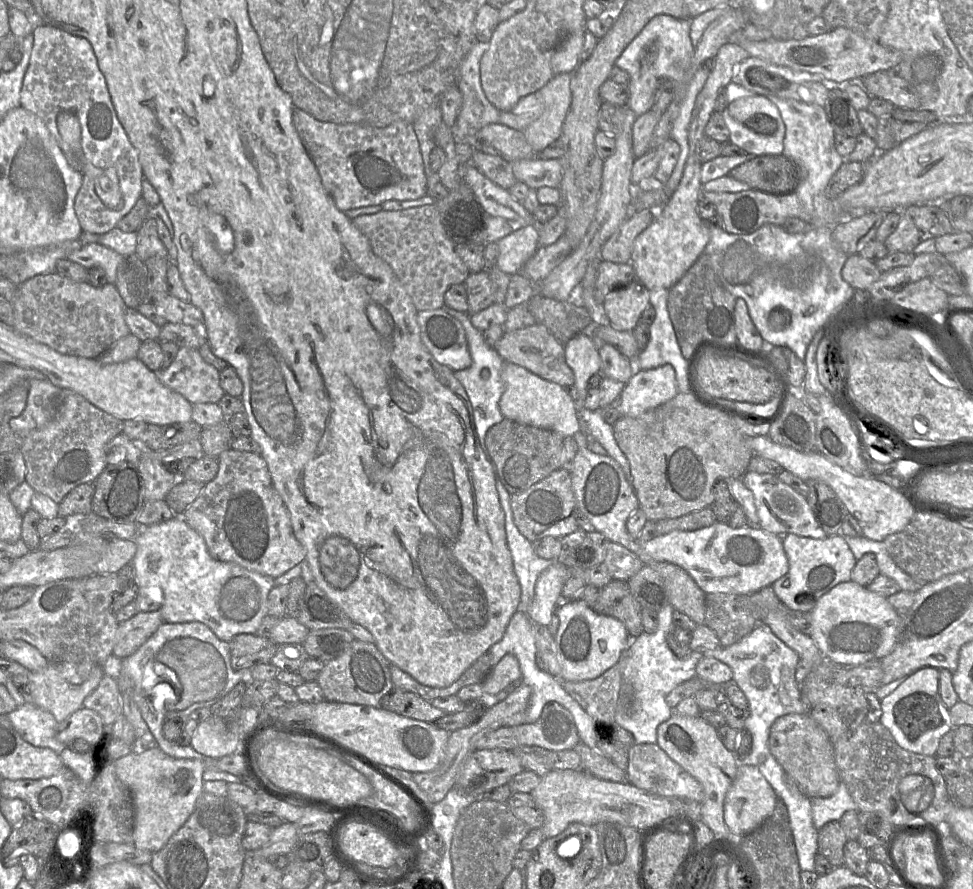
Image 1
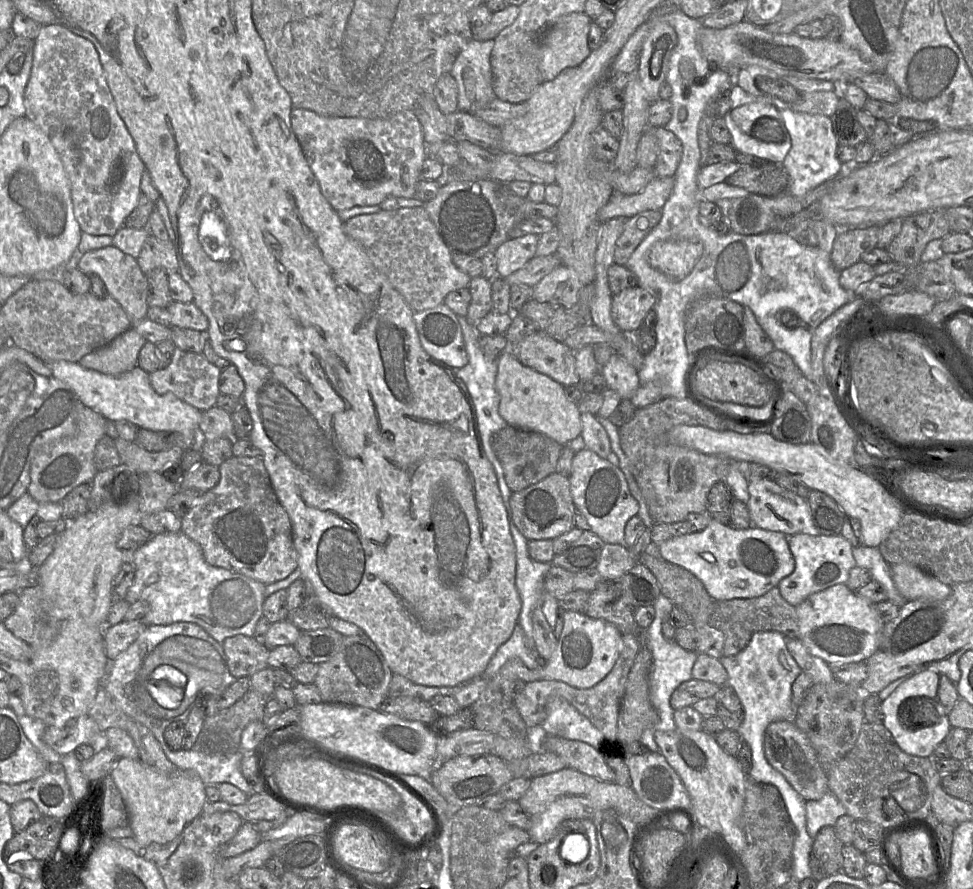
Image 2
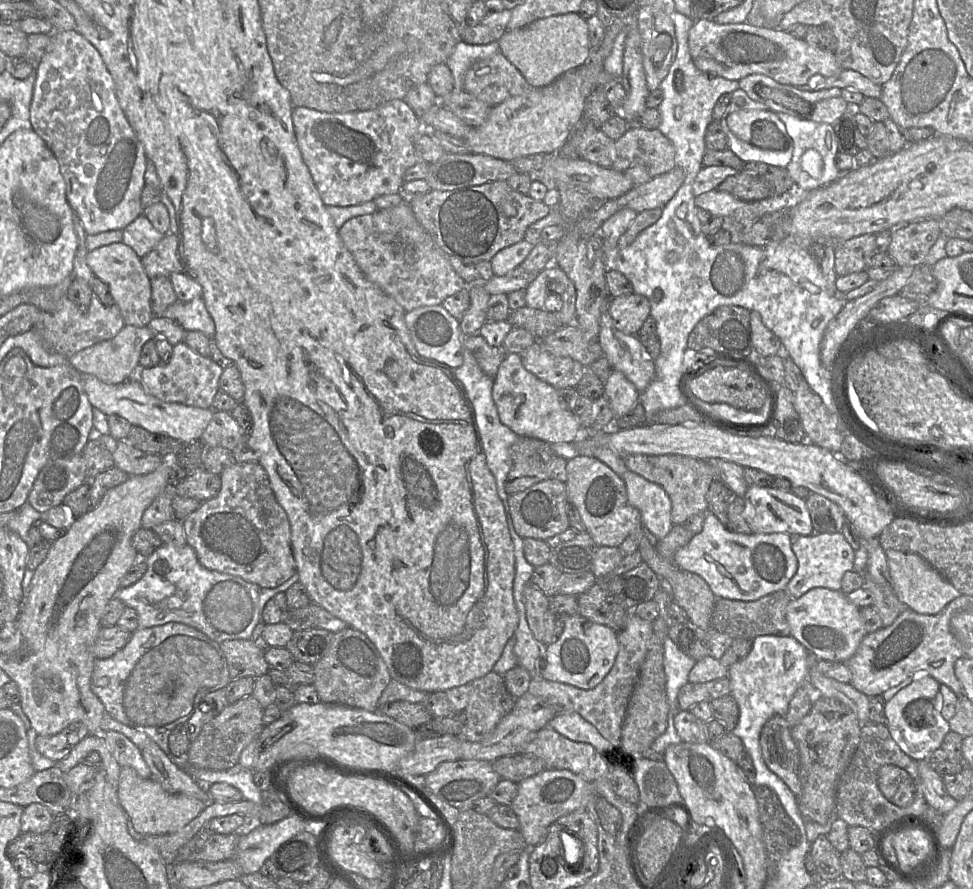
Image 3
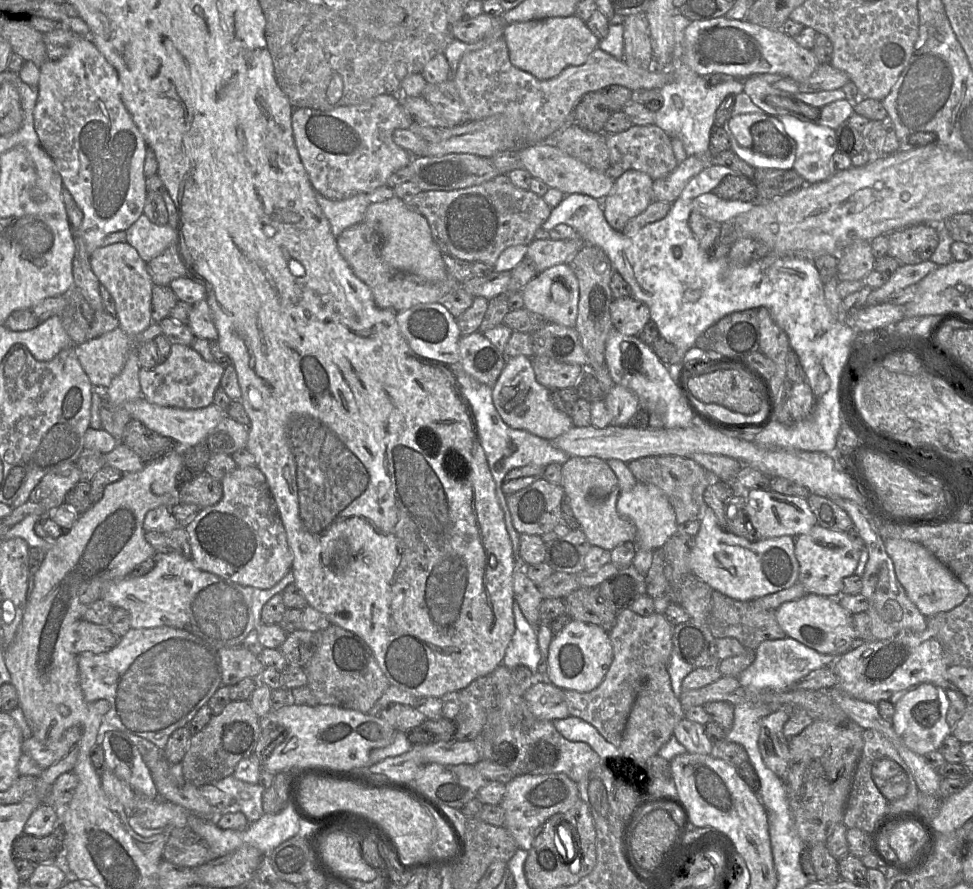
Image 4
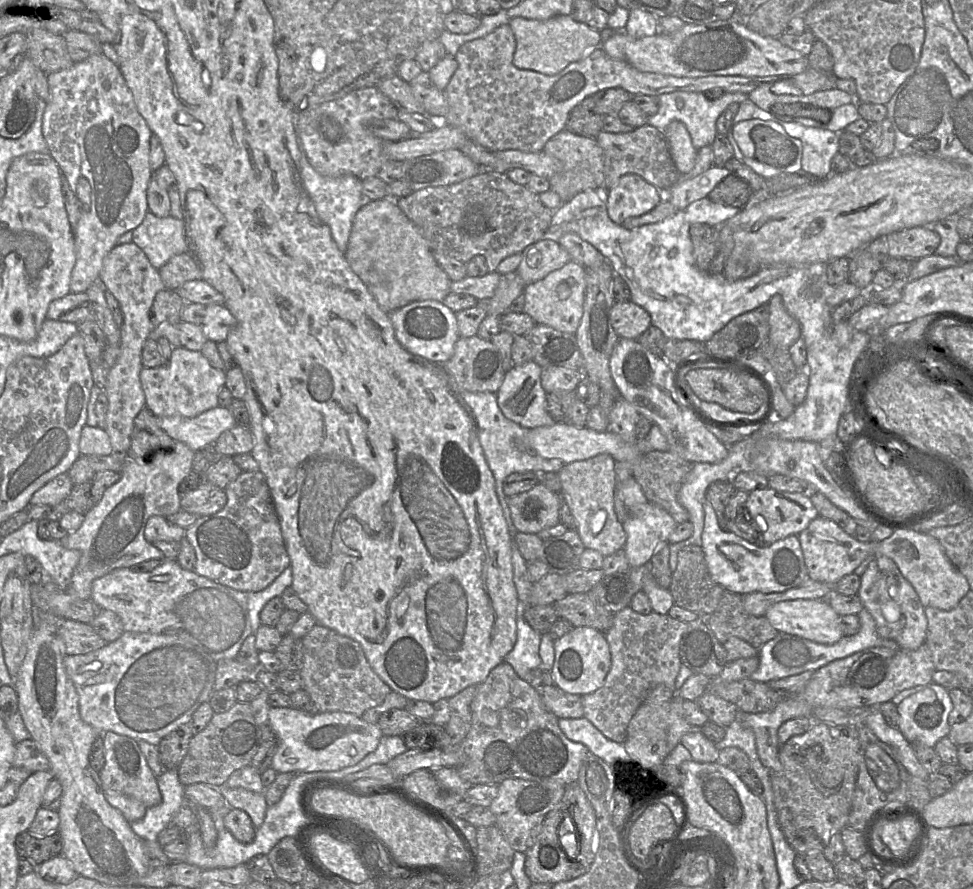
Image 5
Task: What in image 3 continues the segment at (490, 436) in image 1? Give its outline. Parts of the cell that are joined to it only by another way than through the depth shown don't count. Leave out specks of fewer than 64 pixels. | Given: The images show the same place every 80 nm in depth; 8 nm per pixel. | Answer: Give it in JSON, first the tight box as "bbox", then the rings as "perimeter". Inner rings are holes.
{"bbox":[505,436,557,495],"perimeter":[[[519,436],[510,446],[509,455],[512,467],[505,479],[505,490],[508,495],[549,479],[552,462],[557,457],[551,444],[525,436]]]}

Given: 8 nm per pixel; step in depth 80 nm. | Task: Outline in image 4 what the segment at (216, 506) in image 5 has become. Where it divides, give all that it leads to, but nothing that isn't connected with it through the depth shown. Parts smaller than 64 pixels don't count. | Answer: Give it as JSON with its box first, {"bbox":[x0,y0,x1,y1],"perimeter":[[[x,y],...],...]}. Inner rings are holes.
{"bbox":[179,472,223,509],"perimeter":[[[206,472],[195,477],[179,489],[179,501],[183,504],[195,504],[200,509],[215,505],[223,495],[221,482]]]}

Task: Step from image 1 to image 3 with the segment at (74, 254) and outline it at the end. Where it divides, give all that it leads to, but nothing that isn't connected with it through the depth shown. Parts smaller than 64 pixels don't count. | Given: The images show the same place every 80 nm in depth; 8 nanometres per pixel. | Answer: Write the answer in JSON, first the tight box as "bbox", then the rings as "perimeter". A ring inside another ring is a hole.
{"bbox":[86,241,154,327],"perimeter":[[[122,241],[88,251],[86,263],[93,274],[109,288],[114,303],[120,308],[126,325],[144,327],[154,317],[151,310],[151,285],[140,257]]]}

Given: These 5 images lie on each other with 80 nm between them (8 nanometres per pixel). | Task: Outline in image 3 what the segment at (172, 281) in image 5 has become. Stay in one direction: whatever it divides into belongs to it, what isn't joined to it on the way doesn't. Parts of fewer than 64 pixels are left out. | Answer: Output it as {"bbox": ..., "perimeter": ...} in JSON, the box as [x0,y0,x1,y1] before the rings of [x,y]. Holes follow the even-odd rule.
{"bbox":[141,234,183,279],"perimeter":[[[166,234],[147,255],[141,258],[141,262],[150,279],[183,272],[178,256],[177,235]]]}

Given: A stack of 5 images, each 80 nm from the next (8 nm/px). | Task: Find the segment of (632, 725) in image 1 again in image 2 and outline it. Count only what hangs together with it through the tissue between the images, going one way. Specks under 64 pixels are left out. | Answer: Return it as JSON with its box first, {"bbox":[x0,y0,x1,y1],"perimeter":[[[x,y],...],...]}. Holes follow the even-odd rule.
{"bbox":[639,595,698,752],"perimeter":[[[660,595],[654,604],[655,619],[652,624],[643,632],[643,644],[649,648],[652,655],[652,665],[649,672],[649,697],[652,706],[658,713],[658,722],[653,728],[646,729],[639,742],[652,752],[659,752],[655,740],[655,731],[674,731],[677,729],[674,719],[675,710],[670,704],[670,698],[677,687],[692,679],[692,669],[697,660],[698,652],[683,649],[677,642],[669,642],[664,638],[662,624],[669,619],[674,604],[664,595]]]}

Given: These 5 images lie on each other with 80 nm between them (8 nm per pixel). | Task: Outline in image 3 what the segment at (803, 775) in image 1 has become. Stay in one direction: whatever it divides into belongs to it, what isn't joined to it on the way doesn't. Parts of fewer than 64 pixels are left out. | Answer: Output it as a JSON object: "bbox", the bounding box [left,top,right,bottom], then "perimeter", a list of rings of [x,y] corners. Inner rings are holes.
{"bbox":[760,716,802,796],"perimeter":[[[785,716],[772,717],[762,728],[760,746],[767,767],[797,796],[802,790],[800,756],[791,730]]]}

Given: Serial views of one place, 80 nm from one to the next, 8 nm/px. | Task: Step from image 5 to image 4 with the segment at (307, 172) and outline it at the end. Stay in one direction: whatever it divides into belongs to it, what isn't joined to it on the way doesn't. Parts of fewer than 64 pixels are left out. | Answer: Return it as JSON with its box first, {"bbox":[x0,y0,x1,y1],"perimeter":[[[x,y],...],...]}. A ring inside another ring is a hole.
{"bbox":[316,192,372,237],"perimeter":[[[316,192],[316,199],[336,237],[348,227],[362,222],[372,203],[366,193],[357,193],[343,200],[332,200]]]}

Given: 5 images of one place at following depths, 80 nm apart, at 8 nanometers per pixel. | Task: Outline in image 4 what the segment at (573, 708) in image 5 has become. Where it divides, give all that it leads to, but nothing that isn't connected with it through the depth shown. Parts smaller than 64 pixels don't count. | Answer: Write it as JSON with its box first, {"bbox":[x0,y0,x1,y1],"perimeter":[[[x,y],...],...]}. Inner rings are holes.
{"bbox":[524,683,570,721],"perimeter":[[[551,683],[531,686],[524,692],[524,699],[538,719],[554,721],[570,716],[563,690]]]}

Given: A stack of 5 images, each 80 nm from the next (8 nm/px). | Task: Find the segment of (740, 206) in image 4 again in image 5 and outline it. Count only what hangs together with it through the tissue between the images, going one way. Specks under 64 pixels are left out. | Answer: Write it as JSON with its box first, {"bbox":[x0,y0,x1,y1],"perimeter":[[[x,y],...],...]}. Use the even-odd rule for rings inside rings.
{"bbox":[684,197,741,227],"perimeter":[[[705,197],[692,202],[684,211],[685,218],[690,224],[703,223],[711,227],[720,227],[741,209],[714,203]]]}

